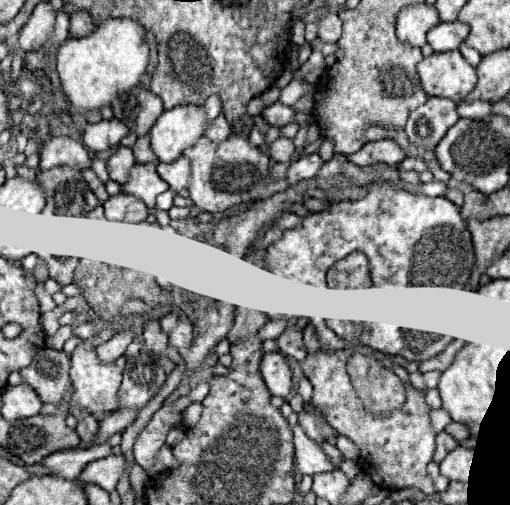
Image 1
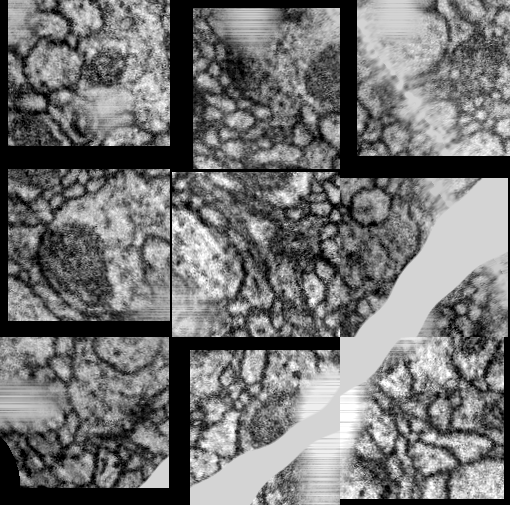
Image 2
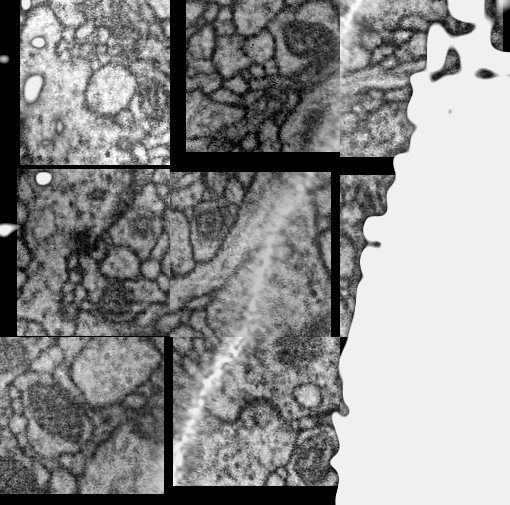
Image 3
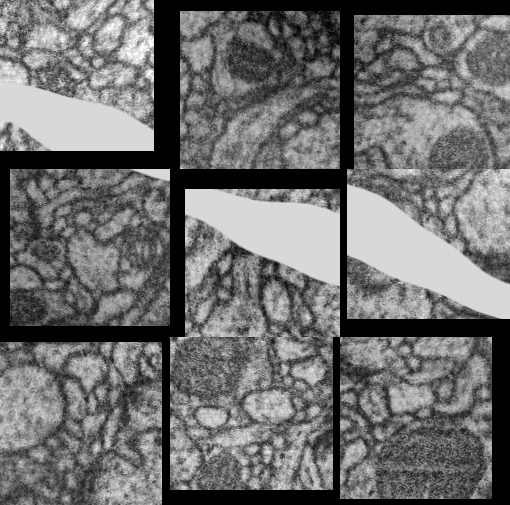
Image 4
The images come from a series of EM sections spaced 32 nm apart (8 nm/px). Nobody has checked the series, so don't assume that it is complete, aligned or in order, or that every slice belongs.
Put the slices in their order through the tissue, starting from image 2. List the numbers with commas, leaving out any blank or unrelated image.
2, 1, 4, 3

